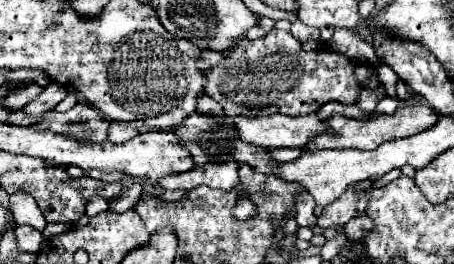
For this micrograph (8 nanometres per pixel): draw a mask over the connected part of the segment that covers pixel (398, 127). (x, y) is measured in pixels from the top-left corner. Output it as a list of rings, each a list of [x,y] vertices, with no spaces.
[[[416,103],[416,105],[402,105],[400,109],[396,109],[394,115],[376,115],[368,121],[360,121],[360,119],[348,119],[344,115],[332,115],[330,119],[324,121],[324,131],[316,133],[314,137],[310,137],[310,141],[304,145],[302,153],[312,153],[316,149],[326,149],[326,147],[354,147],[354,149],[376,149],[380,143],[390,141],[390,139],[400,139],[400,137],[408,137],[408,135],[416,135],[428,127],[432,127],[436,123],[436,111],[432,111],[428,105],[424,103]]]

